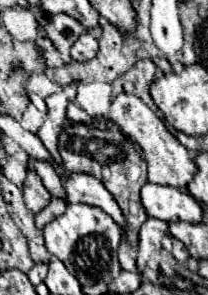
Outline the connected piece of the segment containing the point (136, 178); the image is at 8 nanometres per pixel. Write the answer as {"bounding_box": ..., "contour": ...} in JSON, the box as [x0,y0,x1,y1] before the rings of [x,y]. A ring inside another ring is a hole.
{"bounding_box":[60,125,148,271],"contour":[[[74,125],[70,131],[60,133],[60,155],[64,159],[64,167],[70,173],[90,173],[98,177],[104,187],[114,195],[116,203],[122,209],[124,221],[126,221],[126,233],[120,243],[120,265],[124,271],[134,271],[136,269],[136,255],[138,255],[138,239],[140,239],[140,227],[148,219],[148,215],[142,211],[140,203],[140,189],[148,181],[146,179],[146,161],[140,153],[140,149],[120,131],[98,131],[94,127],[86,125]]]}

